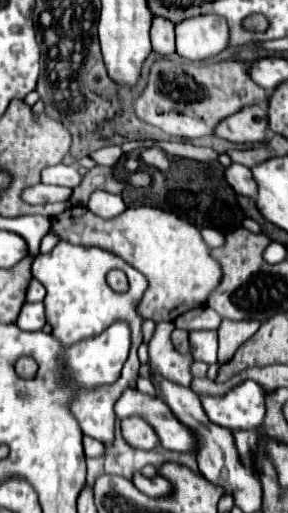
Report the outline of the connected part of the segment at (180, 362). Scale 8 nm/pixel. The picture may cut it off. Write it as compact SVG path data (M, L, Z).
M170 321L158 323L158 329L148 343L154 371L162 371L162 375L166 375L166 379L174 379L180 385L190 387L194 381L192 371L190 371L194 357L190 353L182 355L176 351L176 347L170 341L168 329L174 329L174 325Z

